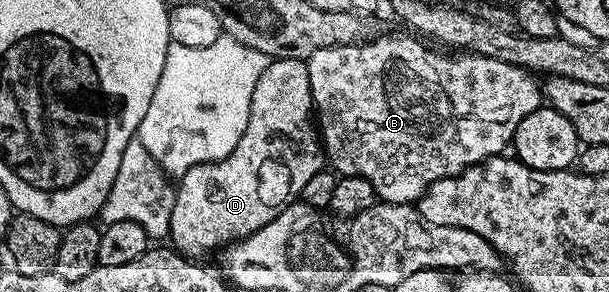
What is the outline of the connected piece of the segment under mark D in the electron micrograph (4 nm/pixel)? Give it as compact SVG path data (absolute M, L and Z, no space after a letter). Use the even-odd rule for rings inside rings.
M280 57L268 60L265 71L261 71L261 79L257 79L257 87L253 87L253 103L249 107L249 119L245 127L245 135L241 135L237 147L233 147L233 151L229 151L229 155L225 159L213 163L201 163L197 167L189 167L189 171L185 171L182 177L178 178L169 241L175 244L172 246L178 252L191 259L202 258L202 253L211 253L214 249L220 248L219 250L222 250L224 247L230 247L236 241L241 241L243 238L261 231L261 227L265 227L265 223L277 219L277 215L281 215L281 211L302 194L305 183L309 183L309 179L313 179L313 175L317 175L324 167L325 150L321 144L321 134L317 128L316 118L313 116L309 71L307 70L306 60L297 57Z

